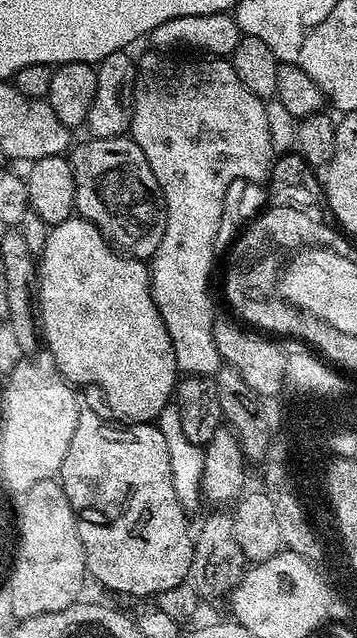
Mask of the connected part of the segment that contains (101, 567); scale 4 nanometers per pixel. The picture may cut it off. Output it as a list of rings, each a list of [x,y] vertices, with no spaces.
[[[88,406],[82,407],[79,414],[79,422],[75,426],[75,435],[71,437],[71,446],[67,446],[67,458],[63,458],[63,466],[59,473],[61,489],[67,494],[67,498],[73,507],[73,513],[77,515],[79,526],[79,538],[83,542],[85,551],[85,567],[88,575],[93,576],[105,588],[113,592],[122,592],[125,596],[150,596],[156,598],[161,592],[171,590],[175,586],[186,583],[190,579],[189,571],[193,561],[194,537],[189,536],[189,520],[187,510],[182,507],[179,498],[175,494],[175,486],[171,482],[171,454],[167,450],[167,438],[163,438],[160,427],[156,423],[146,422],[144,424],[126,423],[118,426],[116,423],[108,424],[101,420],[97,412],[92,412]]]

